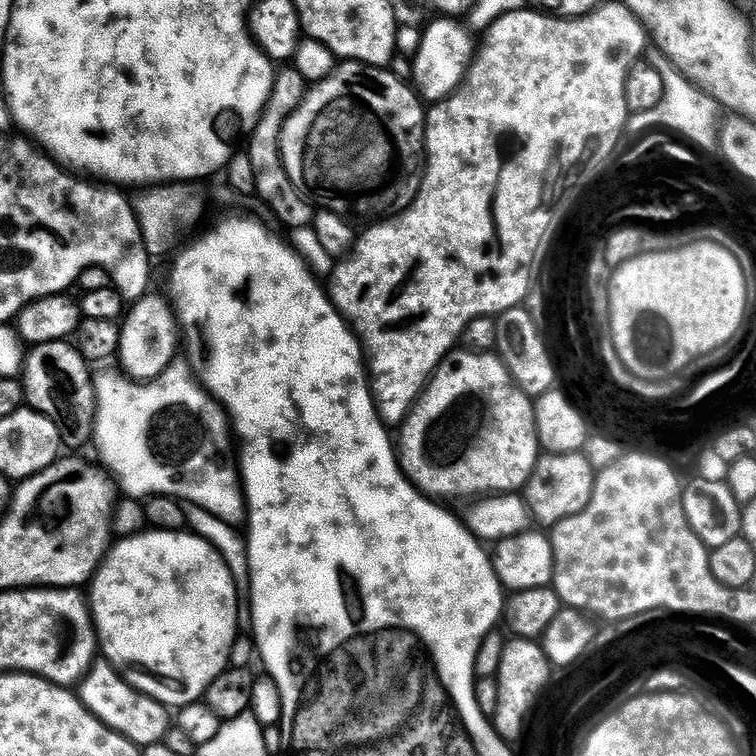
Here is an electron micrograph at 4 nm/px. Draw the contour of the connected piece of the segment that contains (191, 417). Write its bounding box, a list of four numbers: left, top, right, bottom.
[94,374,246,526]

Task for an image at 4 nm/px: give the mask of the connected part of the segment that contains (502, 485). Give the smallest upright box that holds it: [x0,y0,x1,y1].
[398,350,542,498]

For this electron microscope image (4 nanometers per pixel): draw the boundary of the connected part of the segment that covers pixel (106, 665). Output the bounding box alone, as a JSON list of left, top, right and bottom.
[79,659,170,746]

